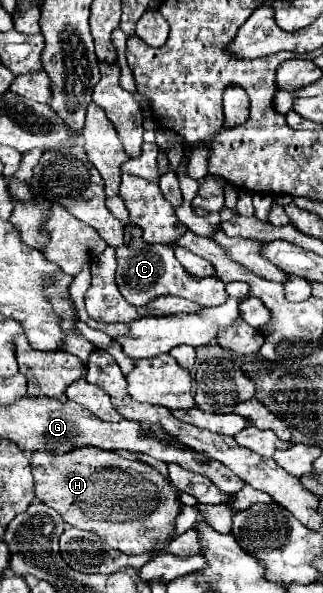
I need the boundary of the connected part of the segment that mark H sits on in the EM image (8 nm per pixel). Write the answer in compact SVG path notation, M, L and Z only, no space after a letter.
M94 446L72 448L62 456L56 456L50 450L36 450L30 454L30 464L36 482L36 496L54 508L70 526L98 534L104 542L124 554L138 554L138 548L150 550L158 540L170 538L174 520L180 512L180 502L170 480L152 466L122 458L112 450L94 450Z

